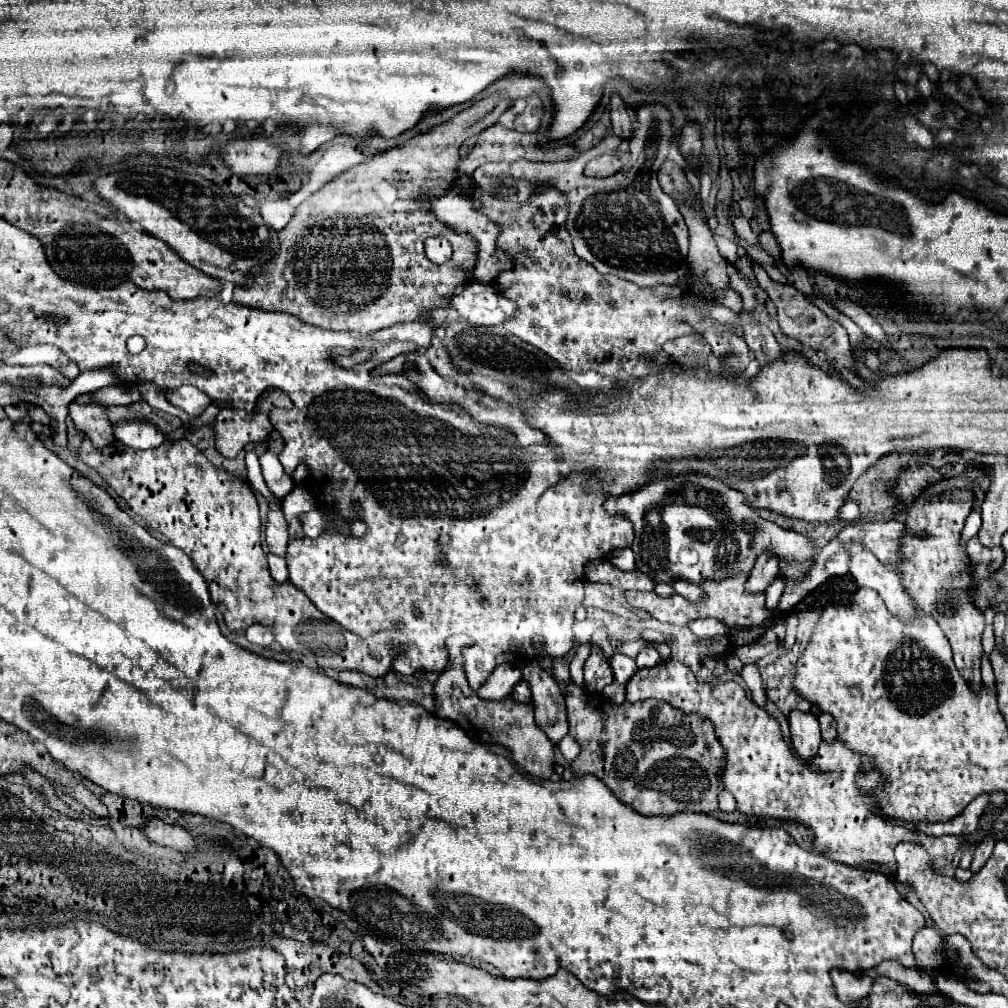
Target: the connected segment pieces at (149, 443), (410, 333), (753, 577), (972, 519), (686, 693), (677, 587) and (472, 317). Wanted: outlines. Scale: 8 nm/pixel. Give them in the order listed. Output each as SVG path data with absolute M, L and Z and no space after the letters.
M122 420L114 428L114 436L122 444L138 450L158 448L164 442L164 434L148 420Z
M404 322L392 328L384 328L372 334L372 338L376 338L378 342L390 342L390 340L410 340L414 344L418 344L420 348L430 346L430 338L432 338L432 326L428 322Z
M766 550L766 554L758 554L758 562L754 564L754 570L750 572L746 590L748 592L764 592L776 578L778 564L780 564L778 558L774 558L774 554L770 554L770 550Z
M972 510L966 518L966 526L964 526L964 532L962 532L962 544L966 544L970 538L974 538L978 534L980 526L982 526L980 510Z
M666 658L654 668L638 670L626 684L628 702L648 698L662 698L684 712L696 710L716 726L716 734L728 758L722 780L726 790L734 794L742 814L762 814L800 822L814 834L814 852L834 862L894 876L894 848L898 842L918 842L928 852L930 860L936 860L956 854L960 844L968 840L966 836L926 836L878 816L874 798L856 788L856 778L860 776L862 766L852 750L838 740L834 744L822 742L818 758L832 758L838 764L832 772L814 770L818 758L814 758L814 762L800 762L782 740L778 722L774 722L766 710L758 708L736 682L696 682L694 674L682 662Z
M676 578L674 582L672 582L672 588L674 588L674 592L676 594L680 594L680 596L684 596L686 600L700 600L702 598L702 590L698 588L698 586L694 586L694 584L688 584L688 582L684 582L682 578Z
M468 284L462 294L450 300L458 316L476 326L498 326L514 318L514 302L502 298L490 284Z

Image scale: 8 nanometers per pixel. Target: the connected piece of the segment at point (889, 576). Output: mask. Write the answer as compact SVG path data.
M844 542L844 546L850 554L850 574L856 578L856 582L860 586L874 588L898 618L910 622L916 614L916 608L902 586L900 574L894 568L882 566L882 562L870 550L866 550L864 544Z

